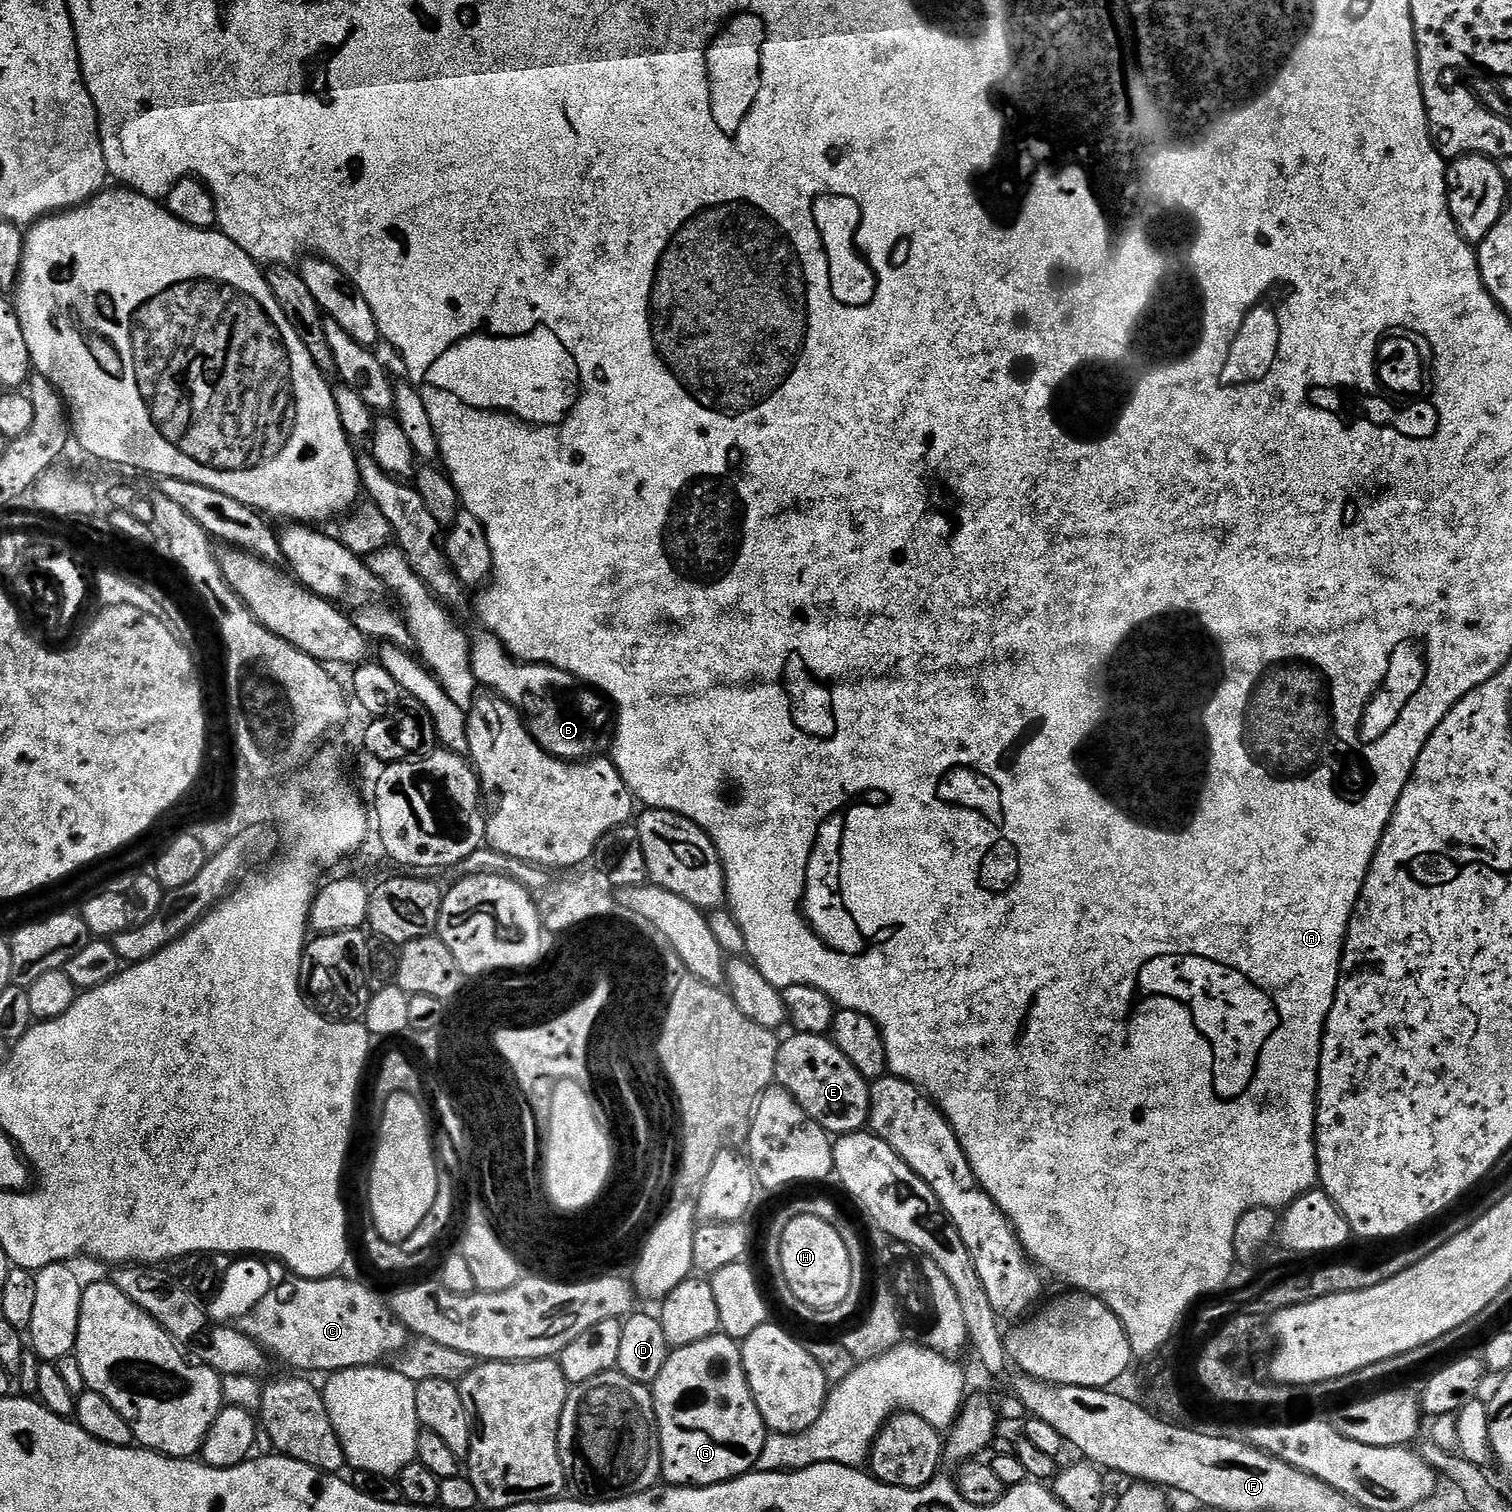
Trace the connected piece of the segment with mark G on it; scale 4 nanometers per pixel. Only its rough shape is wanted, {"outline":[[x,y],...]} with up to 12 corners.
{"outline":[[740,1344],[671,1349],[650,1387],[669,1485],[755,1469]]}

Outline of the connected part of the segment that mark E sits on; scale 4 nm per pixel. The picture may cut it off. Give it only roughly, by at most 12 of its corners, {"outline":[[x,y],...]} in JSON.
{"outline":[[796,1032],[775,1083],[829,1135],[867,1125],[871,1085],[829,1037]]}

